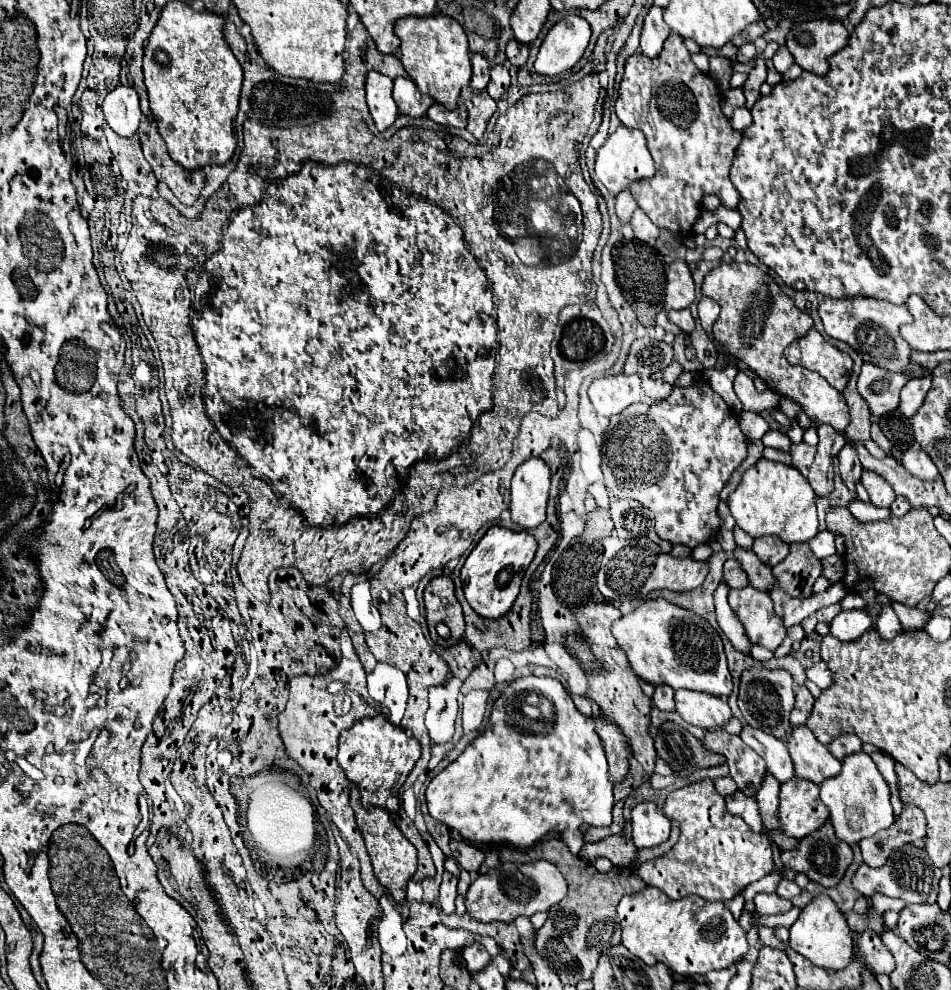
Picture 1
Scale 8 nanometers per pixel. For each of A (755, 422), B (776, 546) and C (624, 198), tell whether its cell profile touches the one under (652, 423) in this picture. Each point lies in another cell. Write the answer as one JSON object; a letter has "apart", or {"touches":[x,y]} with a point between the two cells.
{"A":{"touches":[741,428]},"B":"apart","C":"apart"}

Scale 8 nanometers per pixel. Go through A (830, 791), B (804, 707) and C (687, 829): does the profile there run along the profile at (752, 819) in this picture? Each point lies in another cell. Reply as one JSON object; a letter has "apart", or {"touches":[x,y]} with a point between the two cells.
{"A":"apart","B":"apart","C":{"touches":[740,818]}}

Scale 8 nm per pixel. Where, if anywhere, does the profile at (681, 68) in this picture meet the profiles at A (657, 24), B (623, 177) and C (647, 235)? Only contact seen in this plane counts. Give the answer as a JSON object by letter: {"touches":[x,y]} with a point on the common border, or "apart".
{"A":{"touches":[660,51]},"B":{"touches":[648,150]},"C":{"touches":[649,218]}}

